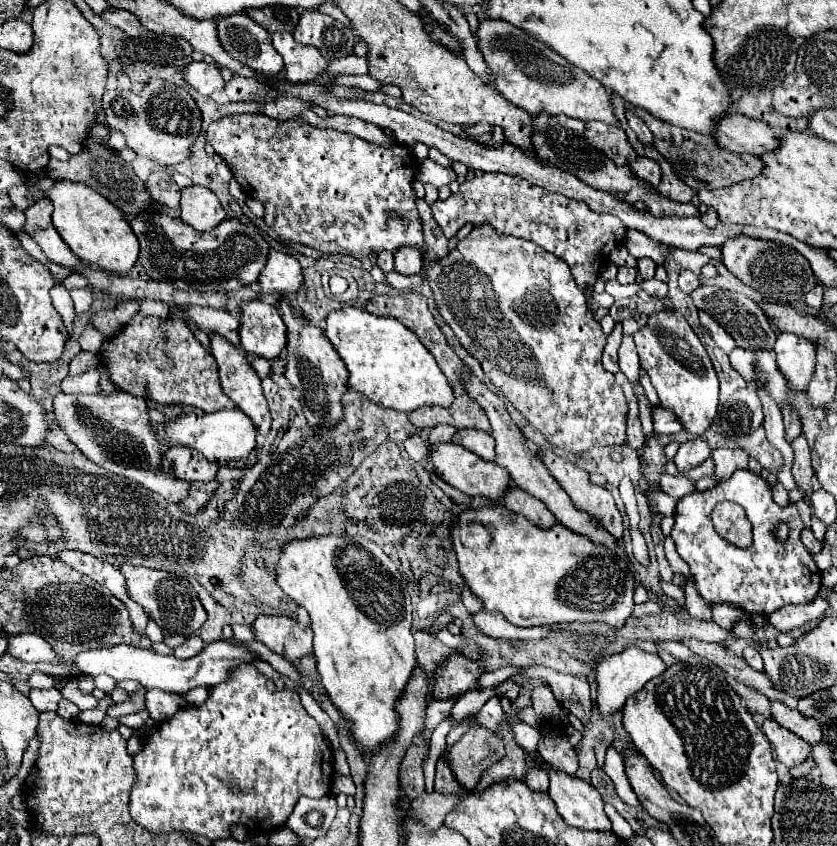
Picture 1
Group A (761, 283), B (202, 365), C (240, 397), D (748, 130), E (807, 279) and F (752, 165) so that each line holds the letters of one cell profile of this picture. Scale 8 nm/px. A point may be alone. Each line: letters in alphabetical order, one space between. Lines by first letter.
A E
B
C
D
F

